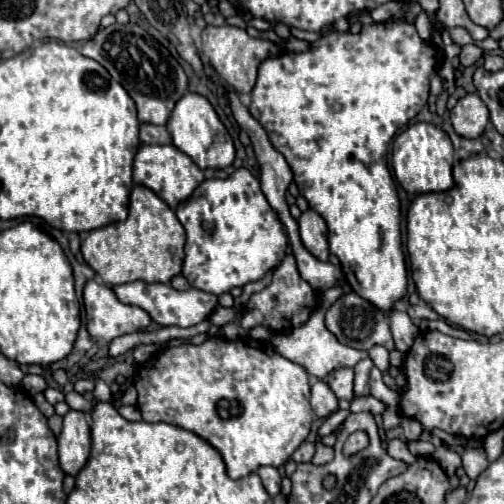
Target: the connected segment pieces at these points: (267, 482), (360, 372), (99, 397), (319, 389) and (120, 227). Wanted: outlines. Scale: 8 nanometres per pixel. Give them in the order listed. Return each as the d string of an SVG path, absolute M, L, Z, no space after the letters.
M261 466L261 468L257 470L257 474L261 476L265 490L267 490L271 496L277 496L279 490L281 490L281 486L279 486L279 484L281 484L281 476L279 476L277 468L273 468L273 466Z
M365 358L357 362L355 370L355 396L367 396L369 394L369 372L373 368L371 358Z
M101 380L95 382L93 394L95 394L95 400L97 400L97 402L109 402L109 400L111 400L111 390L109 390L109 386L107 386L105 382L101 382Z
M315 380L311 386L311 410L319 416L319 418L327 418L329 414L333 414L337 410L337 396L333 394L333 390L329 388L327 382L323 380Z
M135 186L131 190L129 218L125 222L115 222L89 232L81 244L85 262L103 278L105 284L125 284L135 280L145 282L169 282L173 276L181 274L185 246L185 228L177 220L175 212L161 200L153 190L145 186Z

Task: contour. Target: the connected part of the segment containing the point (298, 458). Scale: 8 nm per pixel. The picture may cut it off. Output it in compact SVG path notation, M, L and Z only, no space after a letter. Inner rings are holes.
M303 442L303 444L293 452L291 460L295 460L297 464L299 464L299 462L311 462L313 454L315 454L315 444L313 444L313 442Z

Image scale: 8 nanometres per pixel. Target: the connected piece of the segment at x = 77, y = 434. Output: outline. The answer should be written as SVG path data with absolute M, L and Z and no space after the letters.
M69 410L63 416L63 430L57 440L59 440L59 466L65 474L75 476L85 466L91 452L91 434L85 414Z

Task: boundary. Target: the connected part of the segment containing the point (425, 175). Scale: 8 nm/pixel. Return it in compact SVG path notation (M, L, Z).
M415 122L395 138L391 164L393 164L395 178L399 180L401 188L409 194L443 192L455 184L451 176L453 144L441 128L427 122Z

